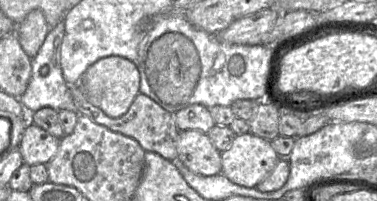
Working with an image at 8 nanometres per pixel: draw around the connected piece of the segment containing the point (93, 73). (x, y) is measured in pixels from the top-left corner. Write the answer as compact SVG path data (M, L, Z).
M108 56L90 66L78 85L91 104L100 108L109 117L118 118L127 112L140 93L140 74L135 64L127 58Z

